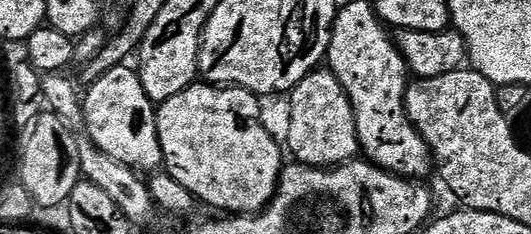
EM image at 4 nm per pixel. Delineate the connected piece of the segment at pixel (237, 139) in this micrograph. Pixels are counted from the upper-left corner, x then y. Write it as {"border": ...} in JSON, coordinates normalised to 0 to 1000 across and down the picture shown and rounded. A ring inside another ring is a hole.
{"border":[[[365,359],[335,393],[335,410],[320,410],[320,427],[299,440],[294,543],[309,654],[307,722],[382,876],[386,863],[407,897],[422,897],[414,906],[427,906],[437,923],[473,923],[505,893],[527,782],[527,731],[535,722],[539,692],[537,679],[527,679],[529,611],[525,624],[512,594],[510,564],[490,509],[490,436],[484,406],[454,368]]]}

